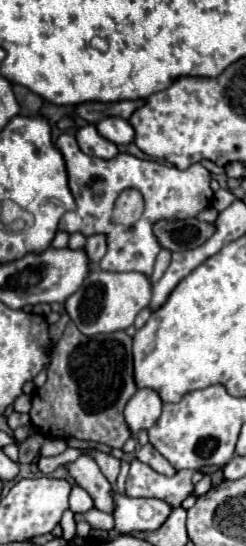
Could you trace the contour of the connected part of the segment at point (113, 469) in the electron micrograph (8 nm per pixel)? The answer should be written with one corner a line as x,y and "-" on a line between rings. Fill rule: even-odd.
84,450
84,452
90,452
90,454
96,458
96,462
98,462
98,466
100,466
102,474
104,474
104,476
106,476
106,480
114,486
114,484
116,484
118,474
120,474
120,460
112,458
110,454
98,452
98,450

